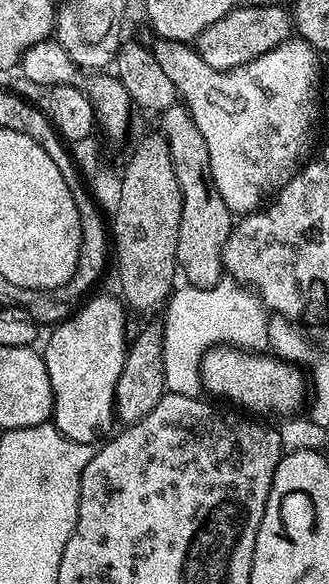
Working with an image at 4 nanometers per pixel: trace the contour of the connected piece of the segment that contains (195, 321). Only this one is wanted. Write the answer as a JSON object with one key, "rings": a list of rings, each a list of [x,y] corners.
{"rings":[[[235,279],[218,281],[212,289],[192,289],[190,287],[176,288],[166,302],[167,314],[161,317],[163,327],[163,350],[165,351],[165,383],[166,392],[199,397],[201,382],[199,379],[199,364],[204,353],[215,346],[228,343],[248,351],[263,351],[267,344],[268,310],[262,301],[246,284]]]}

